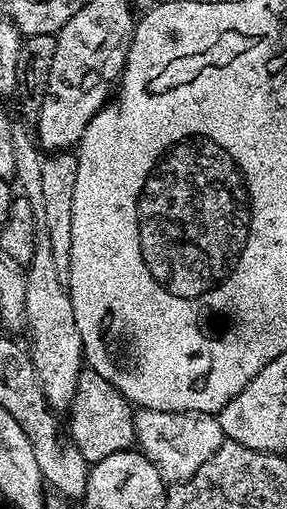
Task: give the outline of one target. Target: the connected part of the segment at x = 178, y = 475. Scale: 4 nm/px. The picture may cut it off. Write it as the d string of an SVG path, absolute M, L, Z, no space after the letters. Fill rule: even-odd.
M155 410L133 411L134 436L137 449L160 472L162 481L167 484L188 480L222 447L224 435L217 417L212 414L192 414L188 412L156 412Z

